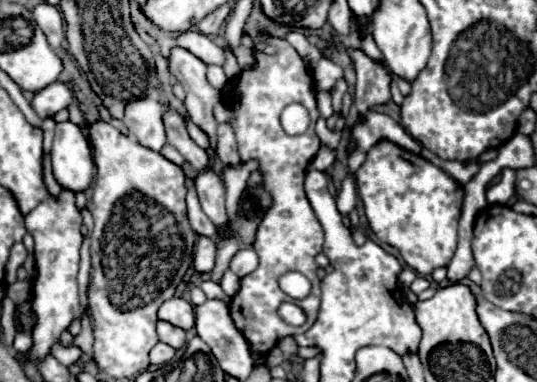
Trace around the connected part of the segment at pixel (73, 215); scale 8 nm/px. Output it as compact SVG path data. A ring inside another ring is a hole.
M61 190L59 196L49 196L37 208L25 216L27 232L35 238L35 258L37 274L33 282L33 310L37 314L37 326L33 328L33 348L29 354L33 358L45 358L49 348L59 340L61 332L69 328L71 320L79 316L79 250L83 244L83 234L79 232L83 218L75 206L75 192Z

